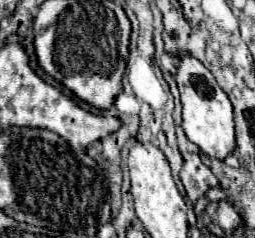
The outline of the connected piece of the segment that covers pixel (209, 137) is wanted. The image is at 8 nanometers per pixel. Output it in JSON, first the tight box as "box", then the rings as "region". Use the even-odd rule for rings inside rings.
{"box":[175,54,235,160],"region":[[[191,54],[179,56],[175,82],[181,94],[181,106],[183,106],[183,130],[185,136],[197,144],[207,156],[223,160],[229,156],[235,148],[235,124],[233,124],[233,106],[227,98],[227,94],[217,86],[215,76]]]}

